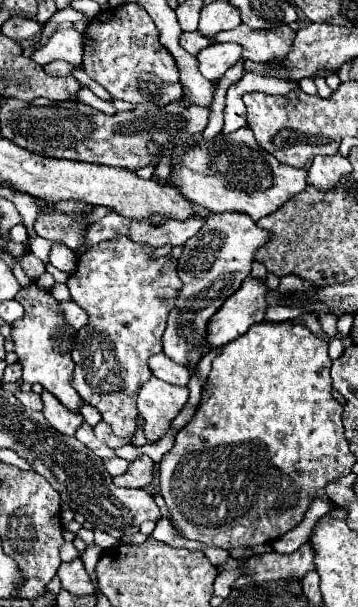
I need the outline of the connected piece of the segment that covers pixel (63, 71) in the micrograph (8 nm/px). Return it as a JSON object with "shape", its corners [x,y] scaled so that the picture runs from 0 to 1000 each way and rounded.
{"shape":[[[145,100],[145,104],[128,104],[123,107],[123,117],[145,127],[179,127],[179,124],[201,124],[207,120],[207,107],[190,104],[190,100]]]}

